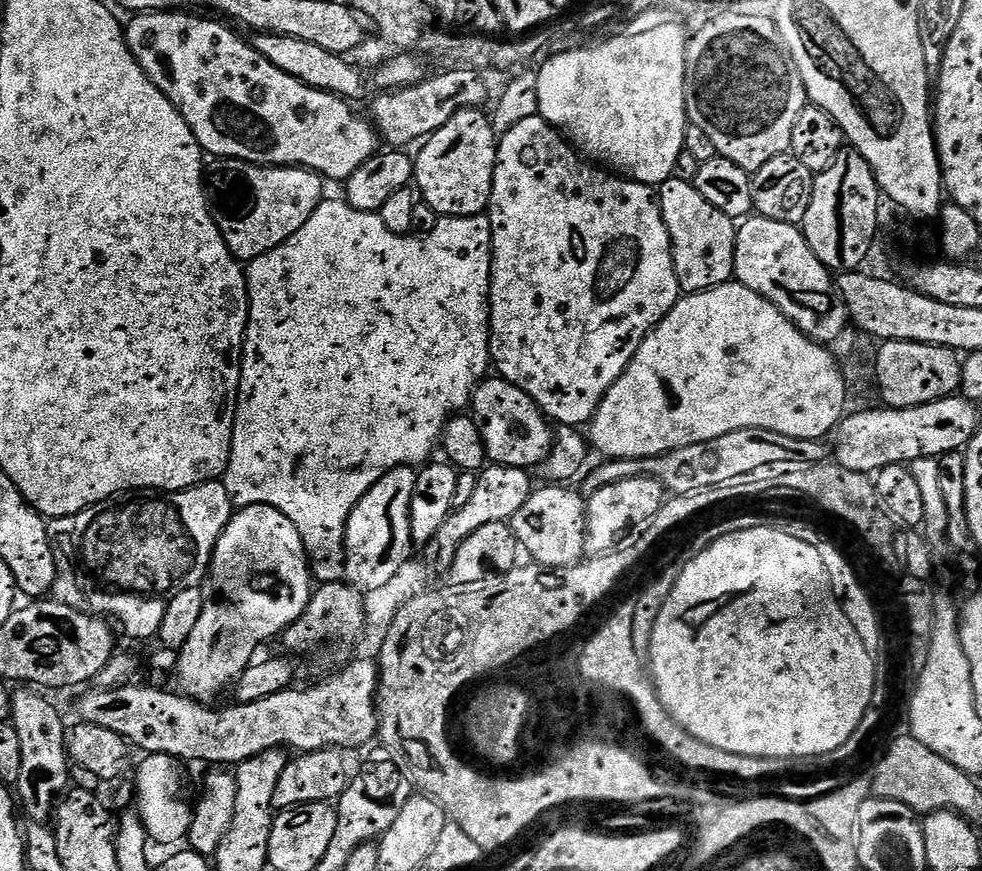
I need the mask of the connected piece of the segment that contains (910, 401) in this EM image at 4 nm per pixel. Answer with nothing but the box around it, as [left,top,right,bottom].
[874,340,962,408]

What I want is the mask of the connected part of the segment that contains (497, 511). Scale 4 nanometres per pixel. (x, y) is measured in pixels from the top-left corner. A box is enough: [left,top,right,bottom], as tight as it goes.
[438,464,534,566]

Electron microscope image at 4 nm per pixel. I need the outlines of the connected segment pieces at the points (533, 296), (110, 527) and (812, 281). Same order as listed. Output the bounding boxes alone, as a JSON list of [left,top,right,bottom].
[[488,114,682,426],[48,480,233,640],[732,215,849,346]]

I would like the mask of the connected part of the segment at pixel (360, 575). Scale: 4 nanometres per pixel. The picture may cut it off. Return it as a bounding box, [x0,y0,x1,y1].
[344,466,417,593]

